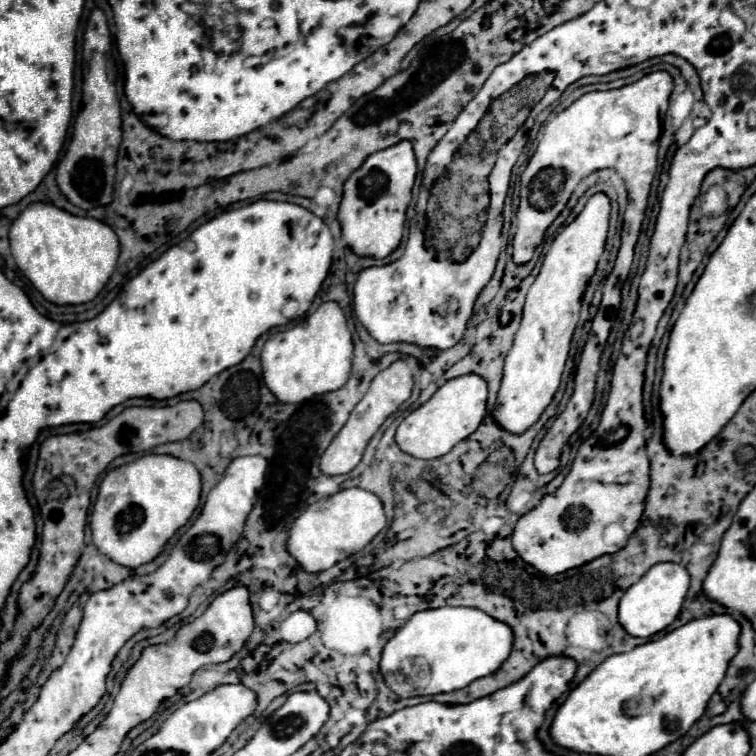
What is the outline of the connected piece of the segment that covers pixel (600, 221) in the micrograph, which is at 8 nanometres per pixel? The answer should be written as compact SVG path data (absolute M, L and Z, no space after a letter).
M593 194L587 200L583 212L553 240L549 252L545 254L543 266L527 292L523 320L519 332L515 334L513 348L505 358L503 380L497 396L497 406L493 410L495 422L513 434L521 434L529 426L533 426L539 420L541 412L551 404L559 388L571 346L571 336L579 322L581 300L605 248L609 214L611 202L607 194Z

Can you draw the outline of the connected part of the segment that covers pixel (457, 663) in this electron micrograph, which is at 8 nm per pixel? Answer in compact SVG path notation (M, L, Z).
M433 608L413 614L387 642L381 656L381 674L401 698L433 696L467 688L473 680L501 668L513 648L513 632L479 608Z

